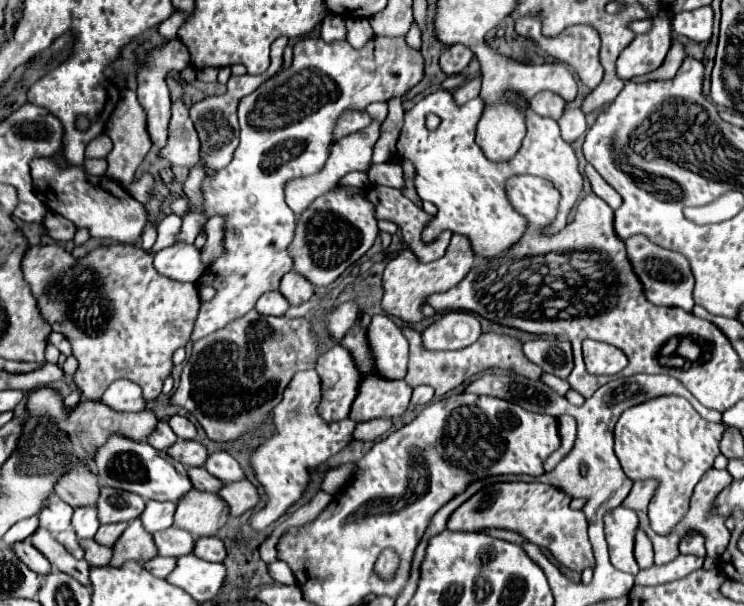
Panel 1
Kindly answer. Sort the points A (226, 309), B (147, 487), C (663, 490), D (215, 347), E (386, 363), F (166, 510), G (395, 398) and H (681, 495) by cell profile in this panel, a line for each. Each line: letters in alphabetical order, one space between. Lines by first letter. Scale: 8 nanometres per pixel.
A
B
C H
D
E
F
G

